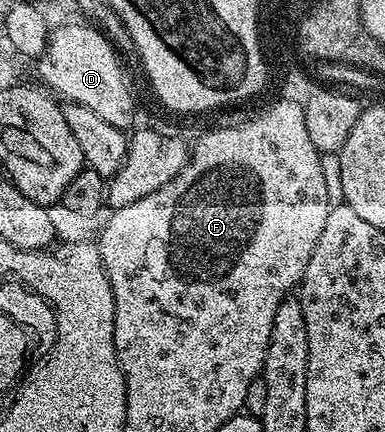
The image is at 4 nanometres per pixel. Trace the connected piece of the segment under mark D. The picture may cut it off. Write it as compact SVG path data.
M87 22L75 23L60 23L60 28L50 33L47 49L37 60L39 76L44 80L42 83L52 93L60 92L64 101L89 106L89 110L105 118L109 126L130 129L131 119L135 116L135 96L131 93L129 76L120 53L98 27Z

